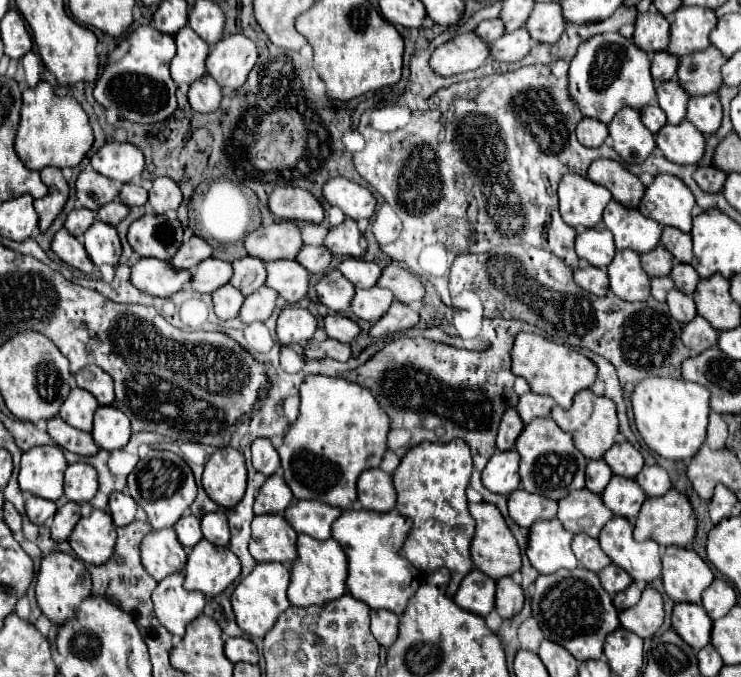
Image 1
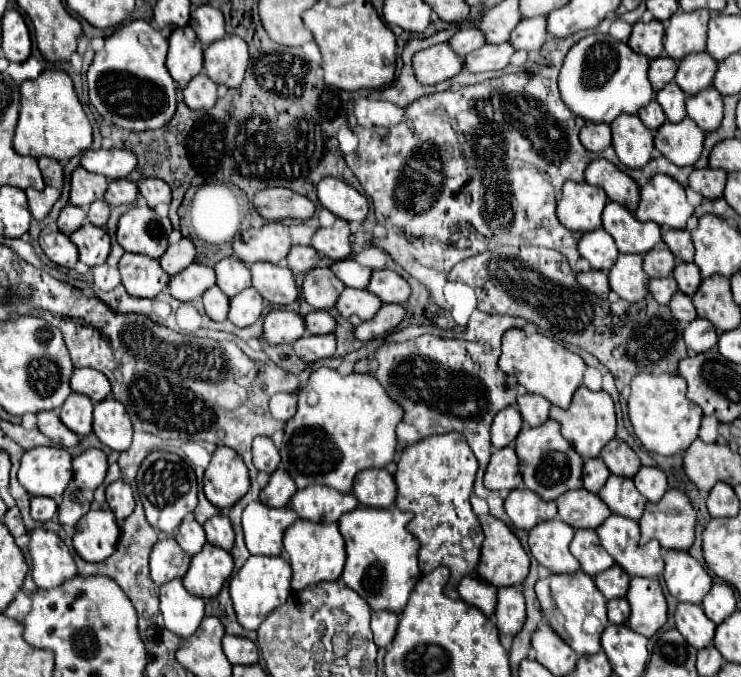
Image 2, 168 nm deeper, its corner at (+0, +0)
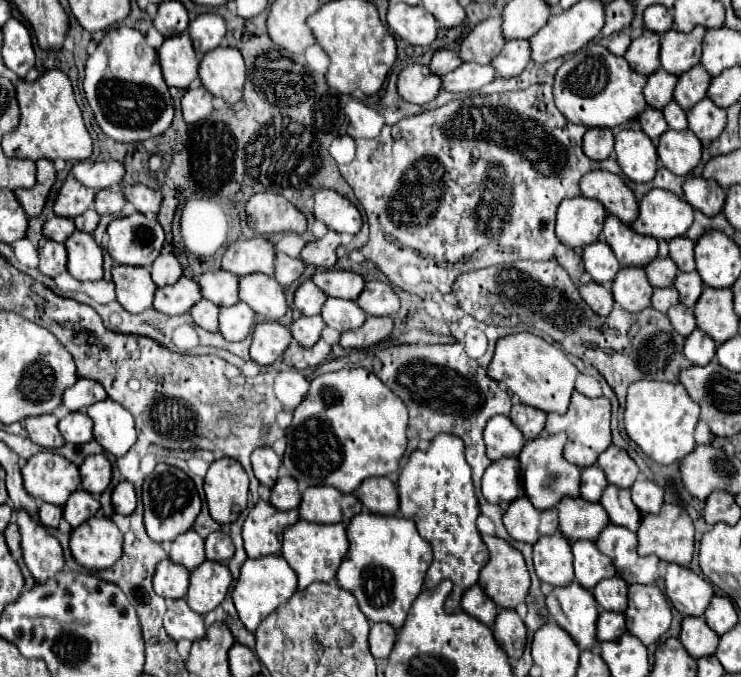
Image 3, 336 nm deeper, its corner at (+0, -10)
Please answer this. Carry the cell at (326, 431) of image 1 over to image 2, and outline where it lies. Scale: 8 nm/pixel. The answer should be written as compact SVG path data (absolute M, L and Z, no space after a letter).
M320 367L308 379L308 383L298 391L298 411L286 423L284 441L280 447L282 467L290 473L298 489L308 485L326 485L340 493L352 491L354 475L370 467L386 467L396 451L396 425L402 421L402 409L396 405L386 391L368 373L350 373L346 377L338 375L334 369Z

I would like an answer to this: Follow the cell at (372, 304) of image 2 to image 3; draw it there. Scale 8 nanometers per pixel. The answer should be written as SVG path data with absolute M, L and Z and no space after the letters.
M334 297L326 299L320 315L328 327L340 333L358 329L366 321L366 313L360 307L356 307L354 301L344 301L344 299L334 299Z

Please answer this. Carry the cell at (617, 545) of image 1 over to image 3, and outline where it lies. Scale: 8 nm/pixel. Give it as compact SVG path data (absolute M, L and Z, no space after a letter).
M612 523L596 539L596 547L612 559L618 577L622 577L628 585L654 583L658 579L658 559L652 555L640 557L636 553L636 545L636 533Z

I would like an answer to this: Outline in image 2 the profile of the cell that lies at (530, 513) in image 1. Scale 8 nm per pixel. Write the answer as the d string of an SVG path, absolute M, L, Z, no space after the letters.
M526 487L512 489L504 499L504 509L510 521L524 531L530 531L534 525L558 515L558 507L554 501L542 501L534 491Z

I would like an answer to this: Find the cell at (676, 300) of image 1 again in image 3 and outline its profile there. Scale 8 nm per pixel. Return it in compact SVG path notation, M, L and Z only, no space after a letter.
M682 303L674 305L670 311L668 311L668 317L670 317L670 323L672 327L682 335L682 337L688 337L694 329L696 329L696 317L694 317L694 311Z

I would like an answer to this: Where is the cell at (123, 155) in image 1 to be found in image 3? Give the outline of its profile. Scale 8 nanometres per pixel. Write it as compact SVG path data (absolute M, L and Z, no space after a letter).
M80 161L72 167L74 177L90 189L106 189L114 183L120 183L124 177L124 165L118 161Z

